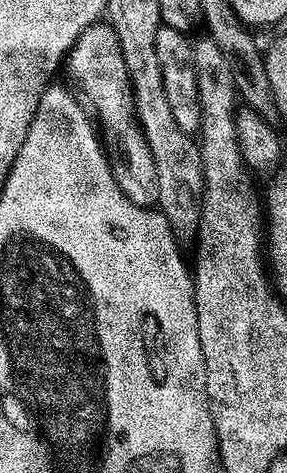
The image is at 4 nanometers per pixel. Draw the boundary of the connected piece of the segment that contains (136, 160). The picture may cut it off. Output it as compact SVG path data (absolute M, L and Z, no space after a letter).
M93 22L87 25L71 45L68 55L64 60L64 68L70 71L70 76L90 95L90 100L98 104L98 116L102 119L102 128L110 135L110 140L114 143L114 153L109 153L108 159L114 170L114 178L118 181L120 190L133 204L150 206L158 199L156 190L156 166L150 153L150 147L146 141L145 134L138 127L136 113L134 110L134 93L130 91L130 75L126 72L126 63L122 57L122 51L118 45L118 35L109 23Z

